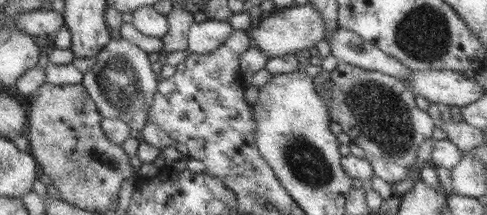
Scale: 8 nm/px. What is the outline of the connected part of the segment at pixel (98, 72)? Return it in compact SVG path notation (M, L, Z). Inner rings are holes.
M116 38L102 48L92 61L81 82L96 103L102 118L119 118L131 129L141 132L148 121L149 110L159 80L152 71L148 53L126 39Z

